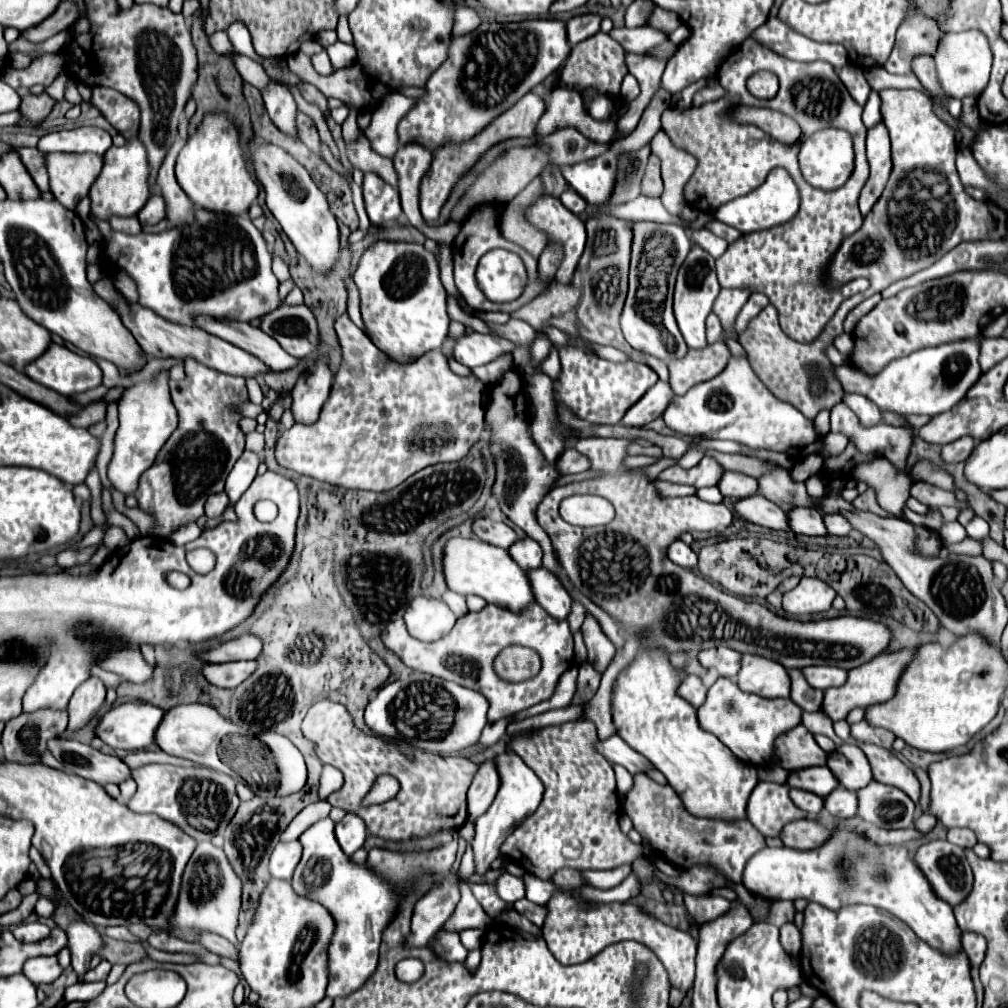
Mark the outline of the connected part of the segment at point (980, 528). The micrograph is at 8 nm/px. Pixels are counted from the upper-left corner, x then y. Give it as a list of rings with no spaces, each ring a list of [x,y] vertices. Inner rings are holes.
[[[974,517],[968,525],[966,525],[966,533],[972,539],[984,539],[988,537],[988,523],[982,517]]]

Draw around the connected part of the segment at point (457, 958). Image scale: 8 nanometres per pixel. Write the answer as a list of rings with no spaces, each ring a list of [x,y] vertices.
[[[440,931],[436,935],[436,939],[432,941],[430,949],[442,961],[446,959],[446,963],[462,963],[466,959],[466,955],[468,955],[466,947],[460,943],[458,933],[448,933],[448,931]]]

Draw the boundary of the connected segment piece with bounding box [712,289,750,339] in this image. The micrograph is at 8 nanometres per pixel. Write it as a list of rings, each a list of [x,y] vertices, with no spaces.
[[[722,289],[714,301],[712,313],[718,315],[722,329],[732,339],[738,339],[738,333],[734,331],[734,321],[736,321],[736,315],[740,313],[740,309],[748,297],[750,297],[750,291],[746,291],[746,289]]]

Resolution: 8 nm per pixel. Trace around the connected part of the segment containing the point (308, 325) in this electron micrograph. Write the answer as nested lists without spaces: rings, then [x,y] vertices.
[[[280,305],[260,317],[260,329],[296,359],[304,359],[318,345],[318,325],[306,305]]]

